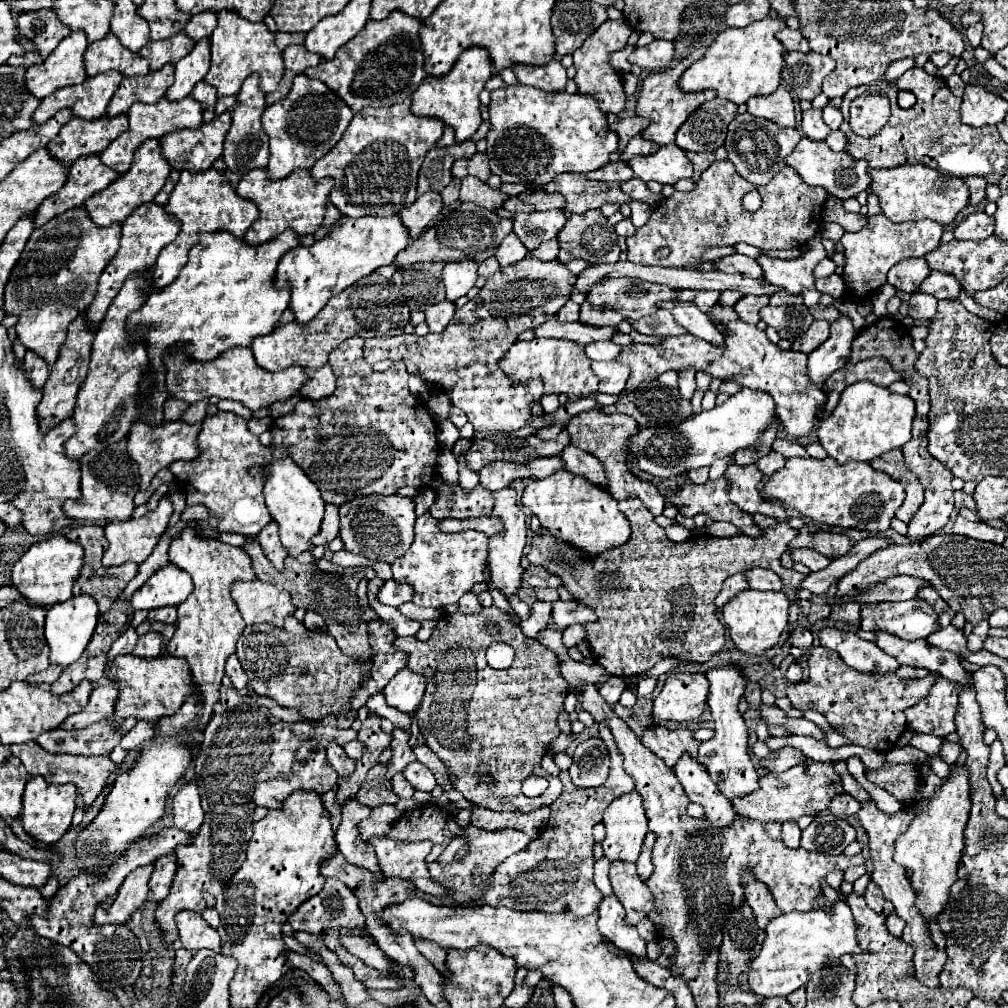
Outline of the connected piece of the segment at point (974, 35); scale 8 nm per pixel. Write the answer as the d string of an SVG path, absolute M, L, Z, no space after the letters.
M974 23L974 25L970 25L968 29L966 29L966 37L968 37L968 41L970 41L970 45L972 47L978 47L980 45L980 39L982 39L982 23Z

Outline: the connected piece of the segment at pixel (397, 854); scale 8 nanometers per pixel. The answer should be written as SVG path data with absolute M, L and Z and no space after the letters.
M372 837L370 845L374 845L380 869L386 877L402 877L410 883L414 883L420 891L444 897L446 889L432 881L426 865L426 855L432 849L432 843L420 841L420 843L402 843L392 841L388 837Z

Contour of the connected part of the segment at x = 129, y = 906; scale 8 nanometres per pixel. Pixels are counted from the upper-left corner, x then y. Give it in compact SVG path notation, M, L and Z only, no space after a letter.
M154 861L150 865L144 865L144 867L138 867L134 869L124 885L120 887L114 903L110 905L110 911L104 911L104 909L98 909L96 911L96 917L94 921L98 925L104 925L104 923L126 923L126 919L146 901L148 897L148 879L150 879L150 873L154 869Z

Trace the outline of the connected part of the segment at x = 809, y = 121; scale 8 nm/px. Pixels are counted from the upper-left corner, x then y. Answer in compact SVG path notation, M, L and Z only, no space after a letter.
M808 109L802 113L802 131L814 141L824 141L830 133L830 127L822 121L822 109Z

